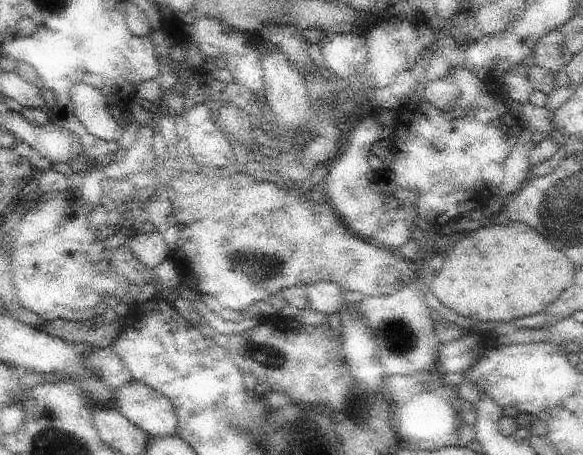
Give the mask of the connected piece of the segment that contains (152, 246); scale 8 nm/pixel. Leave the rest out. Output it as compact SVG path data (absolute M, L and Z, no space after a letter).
M157 230L136 234L136 236L127 240L127 244L133 254L149 269L155 269L166 260L166 257L170 257L170 250L167 247L166 240Z

